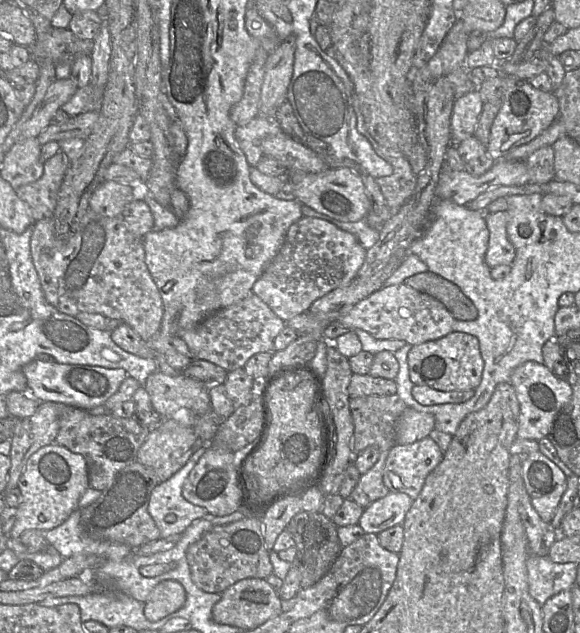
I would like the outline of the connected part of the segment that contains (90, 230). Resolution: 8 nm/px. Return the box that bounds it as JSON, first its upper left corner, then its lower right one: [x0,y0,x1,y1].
[30,208,163,341]

